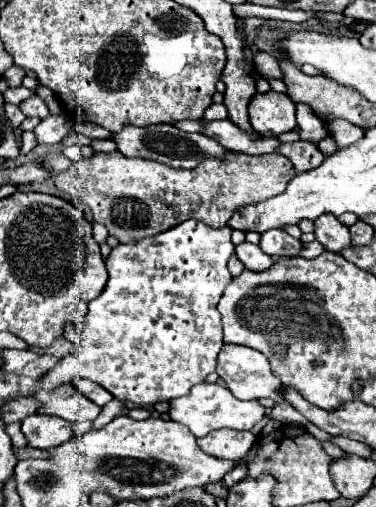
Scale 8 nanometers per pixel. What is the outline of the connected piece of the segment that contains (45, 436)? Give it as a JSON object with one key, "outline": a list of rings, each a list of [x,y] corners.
{"outline":[[[31,415],[21,423],[27,443],[37,449],[49,449],[73,437],[73,423],[55,415]]]}

